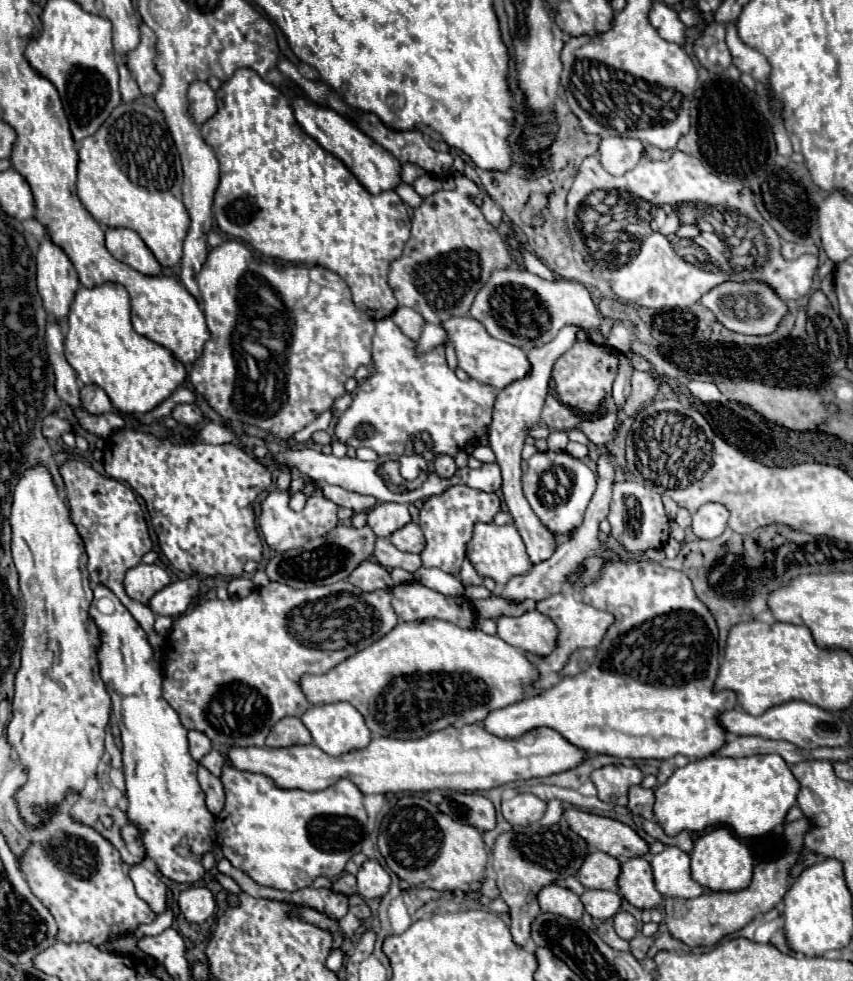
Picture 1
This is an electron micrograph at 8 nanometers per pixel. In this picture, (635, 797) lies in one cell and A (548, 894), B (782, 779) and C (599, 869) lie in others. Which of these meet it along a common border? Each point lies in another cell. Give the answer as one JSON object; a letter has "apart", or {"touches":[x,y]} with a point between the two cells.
{"A":"apart","B":{"touches":[653,804]},"C":"apart"}

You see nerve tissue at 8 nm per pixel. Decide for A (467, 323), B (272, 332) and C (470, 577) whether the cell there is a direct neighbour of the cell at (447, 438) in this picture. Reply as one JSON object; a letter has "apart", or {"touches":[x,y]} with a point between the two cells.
{"A":{"touches":[485,383]},"B":{"touches":[371,344]},"C":"apart"}

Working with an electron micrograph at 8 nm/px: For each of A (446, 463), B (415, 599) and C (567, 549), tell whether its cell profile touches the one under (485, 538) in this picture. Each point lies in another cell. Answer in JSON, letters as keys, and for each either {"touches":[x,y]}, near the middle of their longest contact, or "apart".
{"A":"apart","B":"apart","C":{"touches":[517,575]}}

